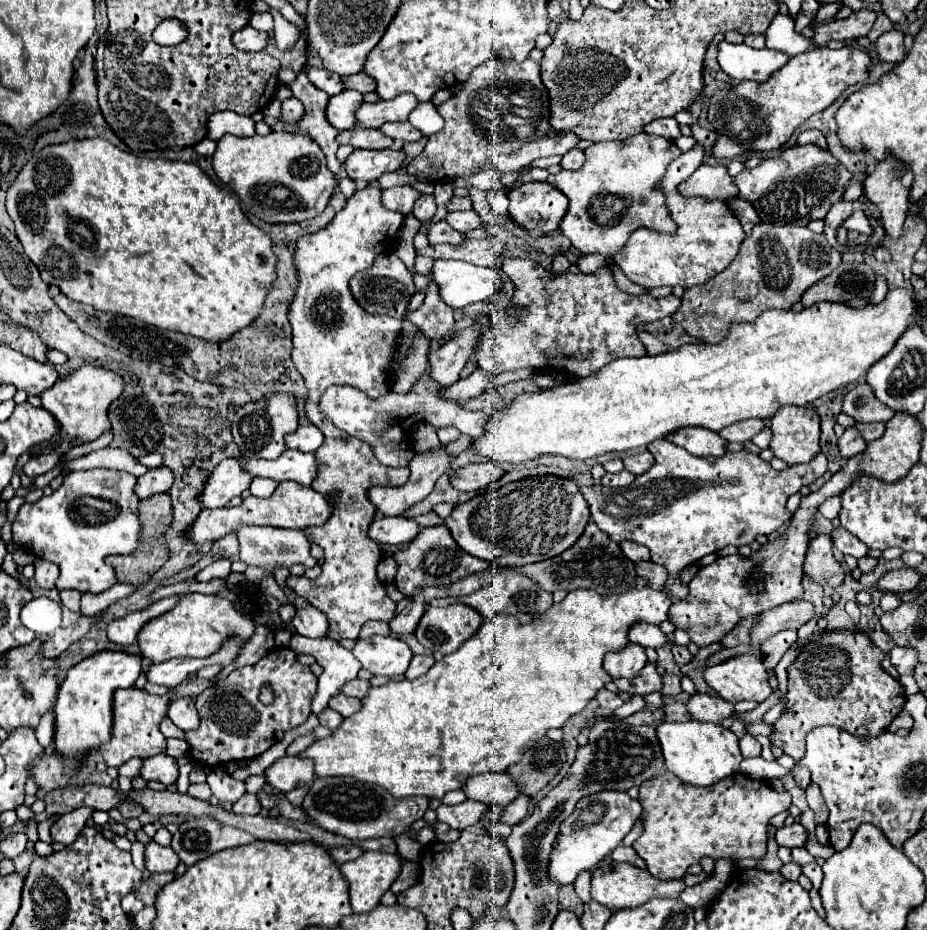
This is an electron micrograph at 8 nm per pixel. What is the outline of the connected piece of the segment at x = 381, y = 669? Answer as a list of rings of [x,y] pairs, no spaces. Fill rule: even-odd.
[[[372,635],[368,639],[356,639],[352,655],[372,675],[386,675],[386,677],[406,673],[412,659],[412,651],[396,635],[388,637]]]

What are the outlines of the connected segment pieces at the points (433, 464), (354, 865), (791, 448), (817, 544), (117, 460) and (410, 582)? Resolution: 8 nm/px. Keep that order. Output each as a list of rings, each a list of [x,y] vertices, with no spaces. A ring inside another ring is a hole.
[[[444,447],[416,453],[410,461],[410,479],[404,487],[372,487],[368,497],[382,515],[400,515],[432,493],[436,479],[450,469],[454,459]]]
[[[364,851],[356,861],[340,867],[350,885],[350,903],[354,913],[372,911],[390,885],[398,879],[402,861],[398,855],[382,851]]]
[[[782,407],[770,429],[770,449],[788,465],[808,463],[820,453],[820,415],[812,407]]]
[[[816,535],[808,547],[804,573],[812,583],[820,587],[840,587],[846,579],[842,565],[832,555],[832,539],[826,535]]]
[[[112,447],[92,451],[88,455],[62,463],[62,469],[66,469],[66,471],[84,471],[84,469],[96,469],[96,467],[120,469],[120,471],[132,473],[134,477],[140,477],[148,471],[148,467],[144,467],[138,461],[138,457],[134,457],[128,449],[112,449]]]
[[[444,525],[422,529],[416,535],[416,539],[408,545],[408,549],[394,553],[394,559],[398,563],[396,587],[406,597],[412,597],[416,593],[416,589],[420,589],[420,587],[426,587],[426,585],[448,585],[448,583],[464,579],[464,577],[468,577],[472,573],[488,569],[488,563],[484,563],[482,559],[476,559],[476,557],[468,555],[466,551],[460,551],[456,541],[452,539],[448,527],[444,527]]]

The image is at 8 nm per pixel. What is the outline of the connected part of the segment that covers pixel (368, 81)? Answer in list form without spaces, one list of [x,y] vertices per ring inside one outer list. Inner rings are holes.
[[[364,71],[354,73],[354,75],[348,75],[348,77],[342,77],[342,83],[344,83],[346,89],[356,89],[360,93],[376,91],[376,81],[370,75],[366,75]]]

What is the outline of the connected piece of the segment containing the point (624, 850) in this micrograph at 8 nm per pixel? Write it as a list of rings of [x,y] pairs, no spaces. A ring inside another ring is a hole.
[[[618,845],[612,853],[610,853],[612,861],[616,863],[630,863],[630,865],[636,865],[640,869],[644,869],[644,861],[638,857],[638,853],[632,849],[632,847],[626,847],[626,845]]]

